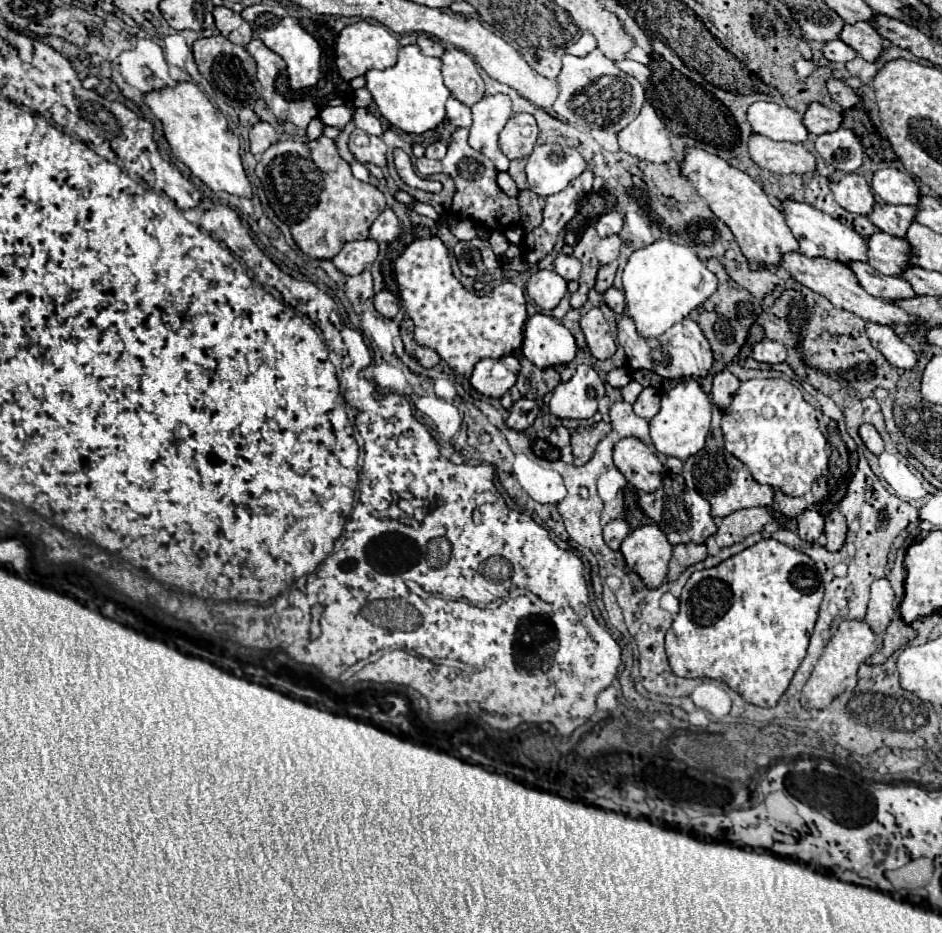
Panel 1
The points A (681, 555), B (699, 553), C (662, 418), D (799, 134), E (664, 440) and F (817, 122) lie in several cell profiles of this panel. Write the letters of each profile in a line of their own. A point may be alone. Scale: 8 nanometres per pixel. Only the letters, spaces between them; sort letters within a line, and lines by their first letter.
A B
C E
D
F

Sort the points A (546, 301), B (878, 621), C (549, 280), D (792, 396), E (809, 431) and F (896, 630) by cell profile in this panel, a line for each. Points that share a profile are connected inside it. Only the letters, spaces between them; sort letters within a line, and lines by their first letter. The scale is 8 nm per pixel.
A C
B
D E
F

